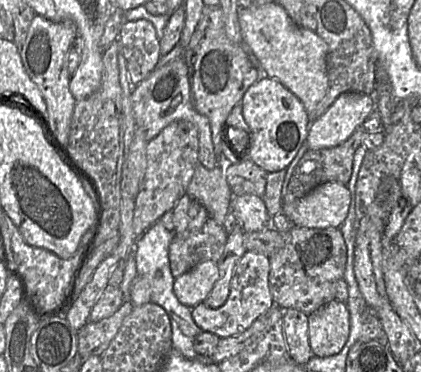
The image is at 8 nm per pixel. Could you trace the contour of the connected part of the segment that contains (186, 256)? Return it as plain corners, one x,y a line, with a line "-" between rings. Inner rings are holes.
211,217
206,220
199,231
188,237
178,237
175,235
168,250
169,264
173,277
176,279
202,262
209,260
217,262
223,254
225,244
227,243
227,236
223,226

